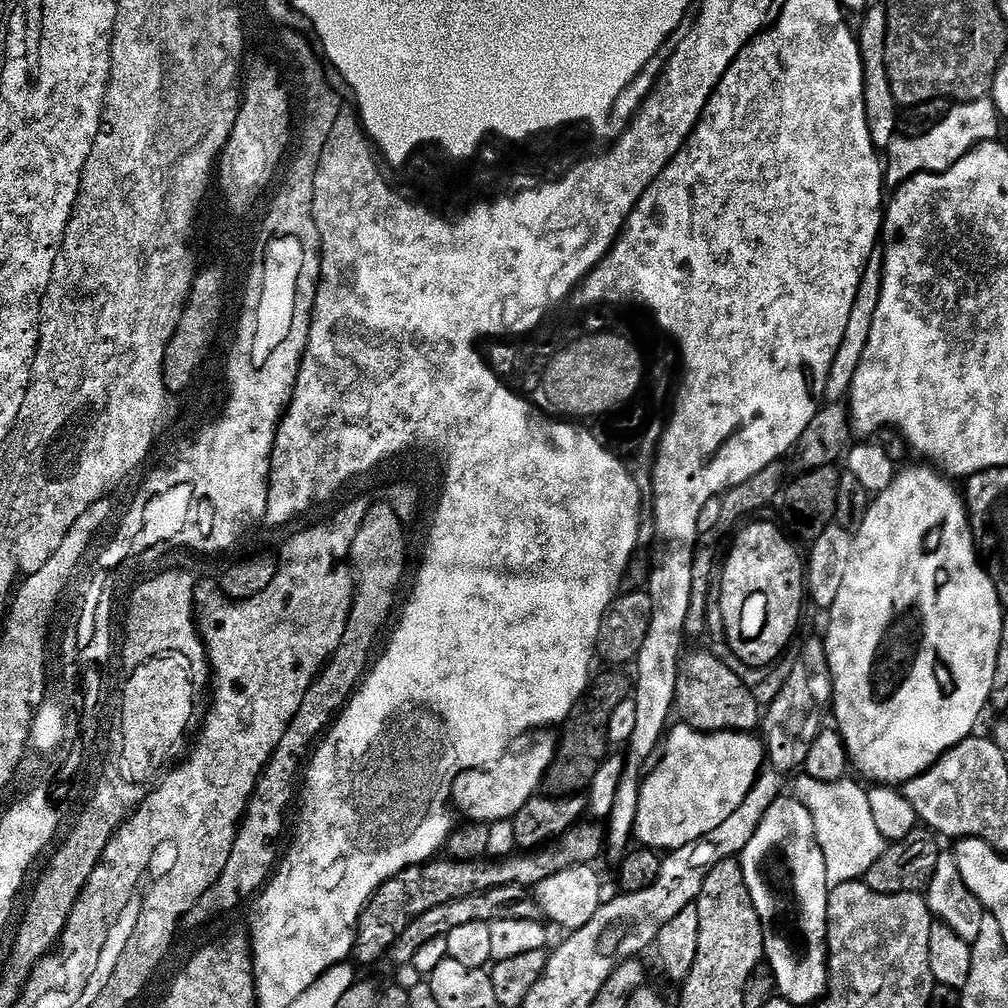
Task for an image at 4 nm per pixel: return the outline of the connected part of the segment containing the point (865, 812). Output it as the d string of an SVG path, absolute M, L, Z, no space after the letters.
M797 775L794 796L810 812L814 822L814 834L826 862L826 878L829 885L850 884L859 881L882 858L886 841L874 823L870 810L868 788L855 784L852 778L838 782L820 782L818 778Z

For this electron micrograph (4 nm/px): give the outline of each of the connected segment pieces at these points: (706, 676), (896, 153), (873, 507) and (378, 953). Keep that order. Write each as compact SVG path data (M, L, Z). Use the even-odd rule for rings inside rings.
M692 652L680 662L676 683L679 719L699 732L752 732L762 724L762 704L732 668L727 668L712 652Z
M992 99L971 100L968 104L957 103L949 107L946 118L942 118L942 122L938 122L938 126L930 130L930 134L921 136L900 134L890 142L886 150L886 171L883 183L889 189L895 190L910 178L923 172L944 172L950 166L954 166L954 162L961 160L969 148L995 141L999 137L1001 127L1002 117L996 111L995 102Z
M916 462L913 468L899 469L898 474L887 486L886 490L882 490L874 496L866 510L866 518L862 522L860 528L855 529L852 538L852 553L850 554L850 563L846 565L846 574L842 577L842 587L838 590L838 598L834 598L834 606L827 613L828 616L828 636L823 637L826 646L826 654L830 662L830 670L832 671L832 698L834 701L834 712L836 708L836 721L834 727L840 733L840 737L844 739L844 745L848 751L848 759L851 767L856 768L865 776L865 781L871 782L876 786L903 786L910 778L914 778L918 774L922 774L926 769L932 768L940 759L943 758L954 746L958 746L963 740L969 739L973 735L972 732L976 728L976 723L980 720L980 715L987 709L990 704L990 690L994 686L994 666L998 666L998 646L1002 646L1002 622L1006 619L1005 605L1000 602L1000 595L994 586L994 582L990 578L990 574L980 559L980 553L976 551L976 543L972 537L972 527L968 521L968 505L962 495L961 489L955 488L953 481L949 477L941 474L935 467L929 466L924 462Z
M584 823L572 825L560 837L555 845L556 850L544 848L525 854L513 854L499 860L472 861L470 863L432 860L417 868L401 869L399 874L388 879L378 888L374 903L365 908L360 916L360 921L355 926L352 942L352 956L355 963L360 965L372 964L375 960L380 959L383 961L387 957L388 949L394 946L394 942L402 934L402 930L406 930L406 926L414 918L419 914L424 914L427 910L434 910L435 907L445 905L447 902L470 897L471 894L484 893L499 885L516 884L534 888L559 870L572 868L576 864L595 863L595 859L599 854L601 856L605 849L606 832L601 825L599 827L596 824Z

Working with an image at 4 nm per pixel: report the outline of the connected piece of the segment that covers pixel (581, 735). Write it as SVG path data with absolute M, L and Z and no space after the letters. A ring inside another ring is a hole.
M604 670L589 683L586 693L587 698L579 700L576 704L575 712L568 715L563 721L562 729L558 736L556 746L556 757L548 767L547 774L544 775L542 785L543 791L549 796L575 796L583 793L591 784L594 774L598 774L598 766L602 766L604 759L610 755L610 745L606 731L606 710L618 706L620 700L629 699L633 691L634 684L631 679L623 676L620 670ZM590 700L600 700L592 708Z

